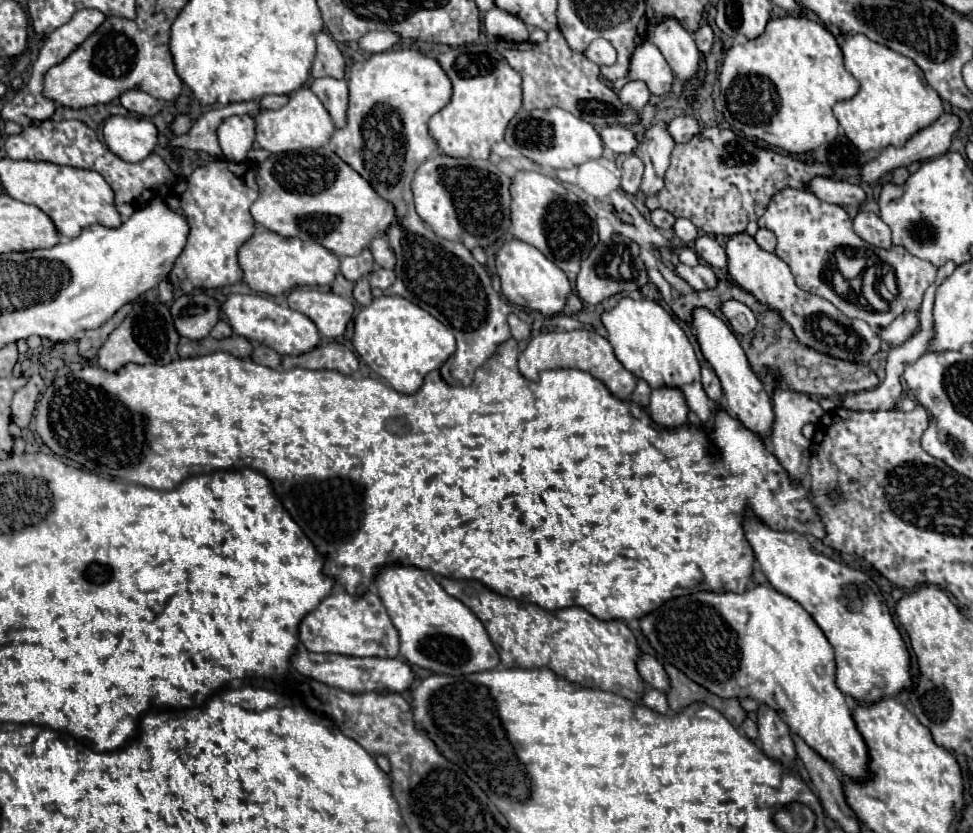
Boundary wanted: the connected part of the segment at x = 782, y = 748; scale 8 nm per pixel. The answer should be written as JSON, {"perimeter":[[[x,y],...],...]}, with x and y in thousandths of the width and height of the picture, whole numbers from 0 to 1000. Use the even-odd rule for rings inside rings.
{"perimeter":[[[781,848],[777,855],[777,869],[779,869],[779,888],[783,900],[791,908],[802,912],[804,917],[816,915],[816,891],[812,884],[810,869],[800,860],[798,852],[789,848]]]}

